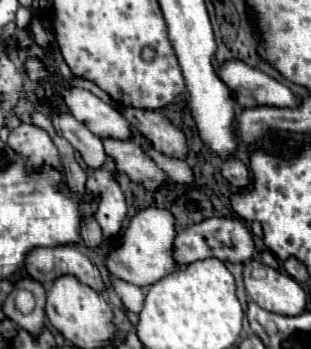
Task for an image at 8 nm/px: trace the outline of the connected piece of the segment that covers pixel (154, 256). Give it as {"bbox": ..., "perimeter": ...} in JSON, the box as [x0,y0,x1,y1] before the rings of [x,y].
{"bbox":[107,207,179,287],"perimeter":[[[155,207],[139,211],[129,221],[129,227],[123,233],[121,247],[115,247],[107,255],[109,273],[115,275],[117,279],[123,279],[137,287],[149,287],[149,285],[157,283],[159,279],[163,279],[165,275],[173,273],[179,267],[179,263],[173,257],[173,253],[175,253],[173,243],[175,243],[177,233],[179,233],[179,227],[177,227],[175,215],[171,211],[155,209]]]}

